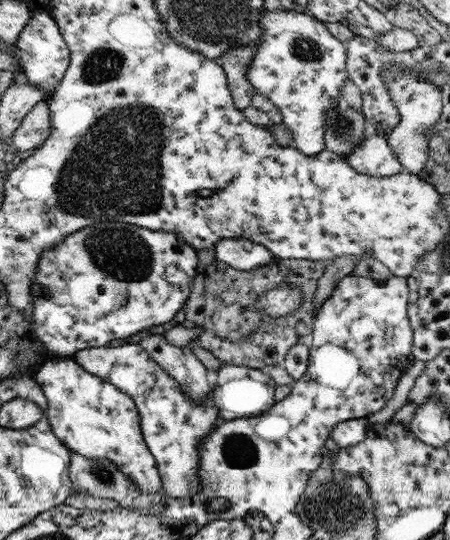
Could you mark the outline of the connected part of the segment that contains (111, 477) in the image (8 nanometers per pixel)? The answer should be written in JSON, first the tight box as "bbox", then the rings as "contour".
{"bbox":[71,452,143,508],"contour":[[[75,452],[73,461],[71,474],[76,492],[116,499],[123,508],[133,507],[135,499],[143,494],[111,459],[89,459]]]}

